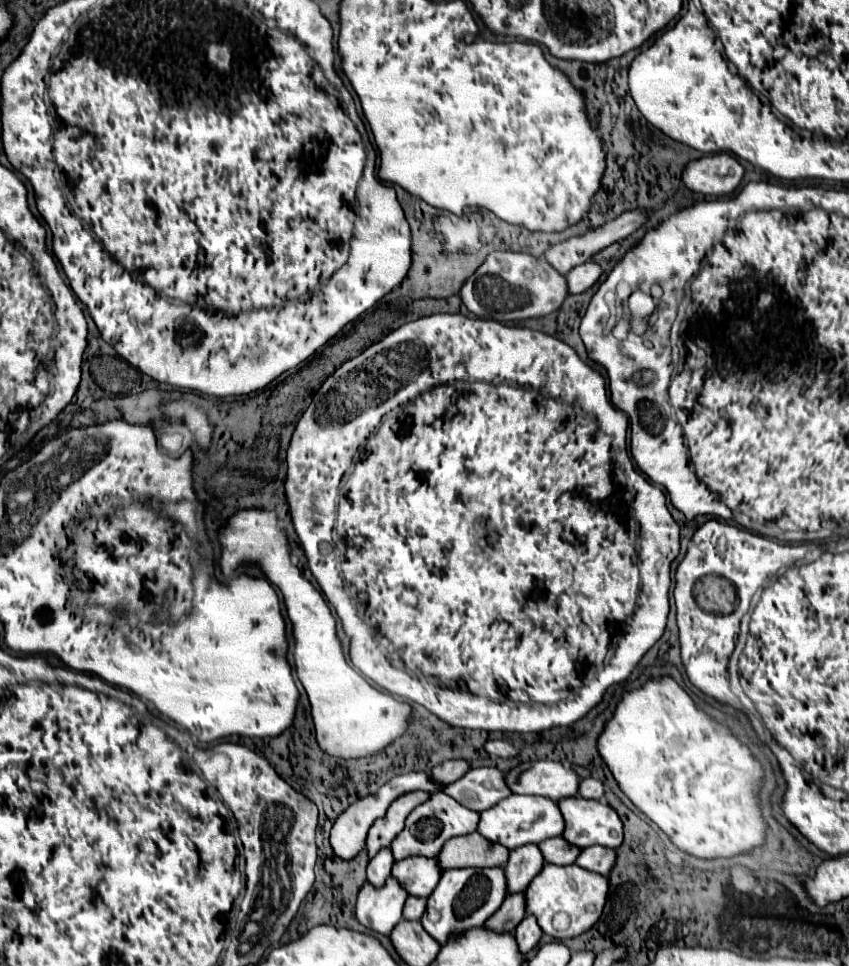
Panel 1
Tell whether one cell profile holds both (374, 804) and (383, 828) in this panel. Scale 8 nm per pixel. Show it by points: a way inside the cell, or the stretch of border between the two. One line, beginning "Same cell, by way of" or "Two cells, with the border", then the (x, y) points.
Two cells, with the border (365, 848), (366, 837), (370, 827), (372, 827), (376, 819), (386, 814), (388, 807), (400, 795), (419, 790), (427, 791), (431, 794)

